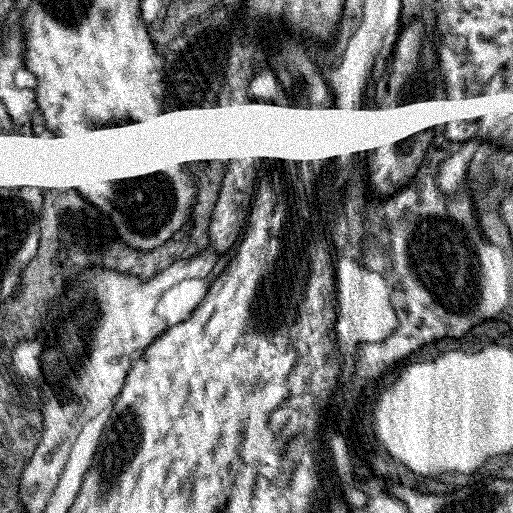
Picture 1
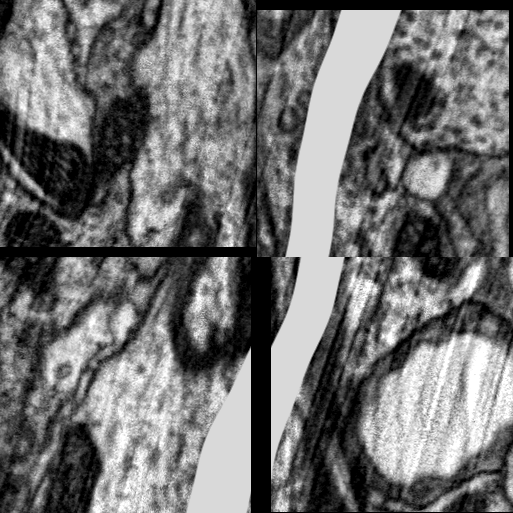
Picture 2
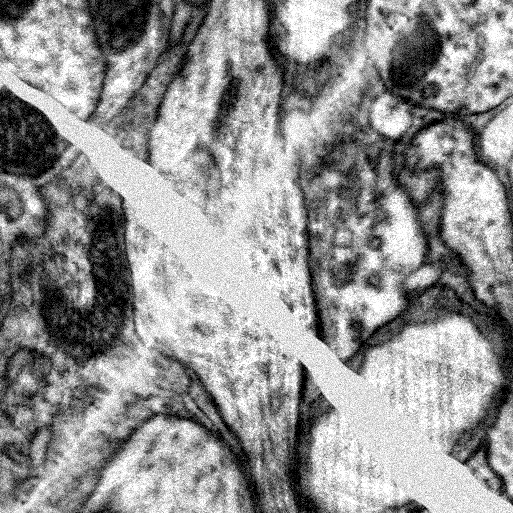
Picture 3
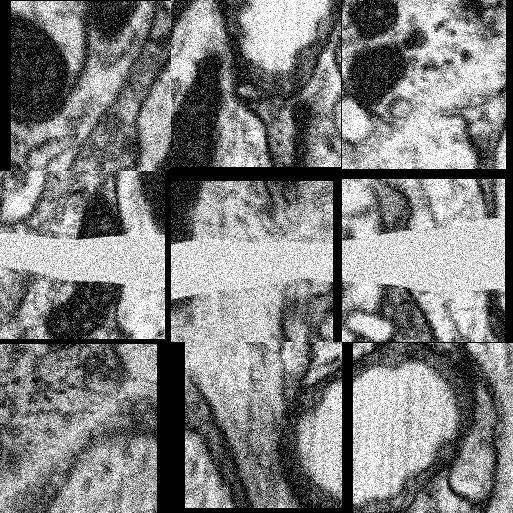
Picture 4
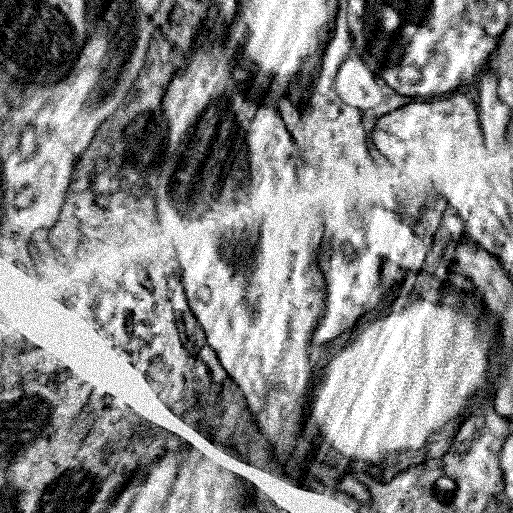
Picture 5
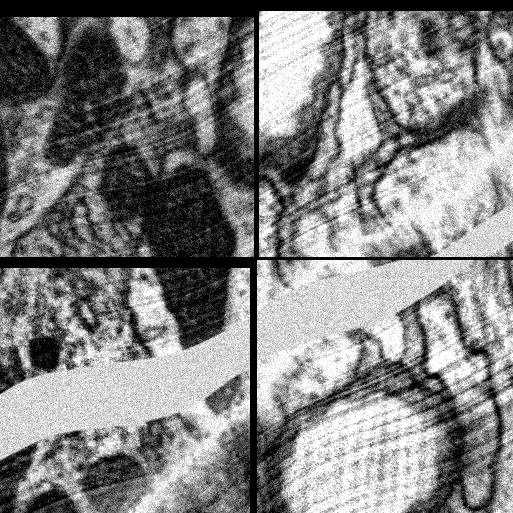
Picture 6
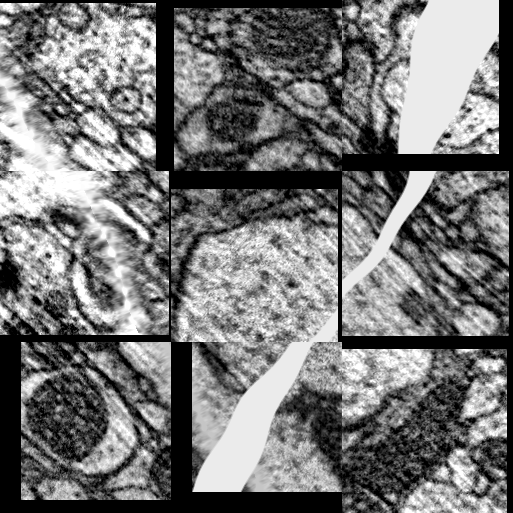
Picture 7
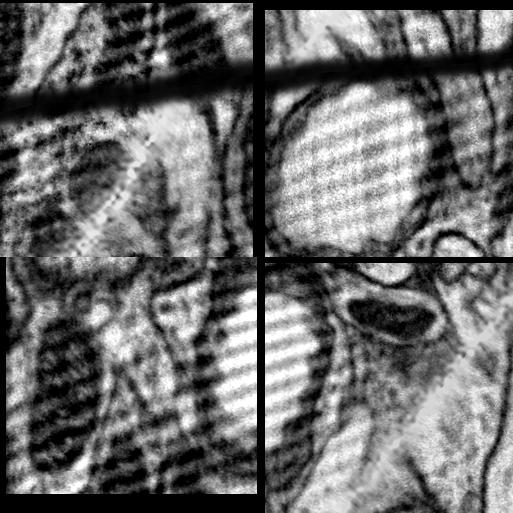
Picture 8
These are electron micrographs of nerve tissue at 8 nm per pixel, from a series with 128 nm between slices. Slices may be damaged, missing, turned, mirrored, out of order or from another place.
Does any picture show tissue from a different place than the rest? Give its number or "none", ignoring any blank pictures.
7

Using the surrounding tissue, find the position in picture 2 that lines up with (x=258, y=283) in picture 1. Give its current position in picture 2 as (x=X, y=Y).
(x=197, y=283)

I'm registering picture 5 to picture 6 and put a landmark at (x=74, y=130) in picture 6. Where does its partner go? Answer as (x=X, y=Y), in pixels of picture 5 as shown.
(x=90, y=99)

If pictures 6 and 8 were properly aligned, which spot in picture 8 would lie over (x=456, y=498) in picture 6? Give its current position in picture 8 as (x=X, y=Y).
(x=456, y=190)

